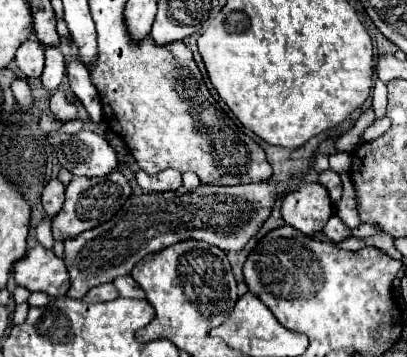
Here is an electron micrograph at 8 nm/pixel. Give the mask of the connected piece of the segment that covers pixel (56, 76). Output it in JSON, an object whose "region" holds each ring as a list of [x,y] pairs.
{"region":[[[48,48],[46,50],[46,66],[42,72],[42,86],[48,92],[54,92],[64,78],[64,70],[66,70],[66,64],[64,64],[62,52],[58,48]]]}

